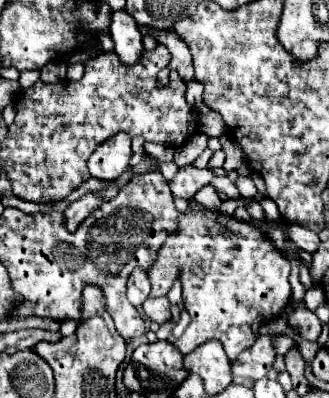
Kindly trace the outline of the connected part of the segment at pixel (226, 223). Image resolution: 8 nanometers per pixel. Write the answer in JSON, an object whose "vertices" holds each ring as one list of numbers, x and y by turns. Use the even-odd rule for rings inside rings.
{"vertices":[[194,199,190,205,194,211,180,215,176,235,166,239,152,271,148,271,152,283,150,297,166,295,172,283,182,279,184,307,192,321,174,345,188,355,202,343,218,339,224,345,228,359,234,361,240,351,254,343,252,321,258,319,260,323,266,323,276,319,288,305,292,295,288,283,290,263,254,225,204,209]]}

